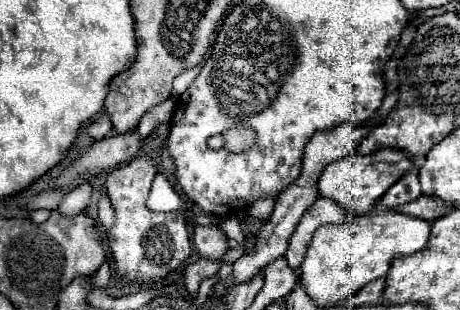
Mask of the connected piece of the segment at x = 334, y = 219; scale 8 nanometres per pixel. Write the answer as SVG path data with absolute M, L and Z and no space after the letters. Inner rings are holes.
M318 198L302 216L302 220L298 222L290 244L288 244L288 252L286 252L286 260L290 262L290 268L296 270L300 268L308 242L312 240L314 232L324 226L324 224L342 224L344 222L344 210L328 200L328 198Z

